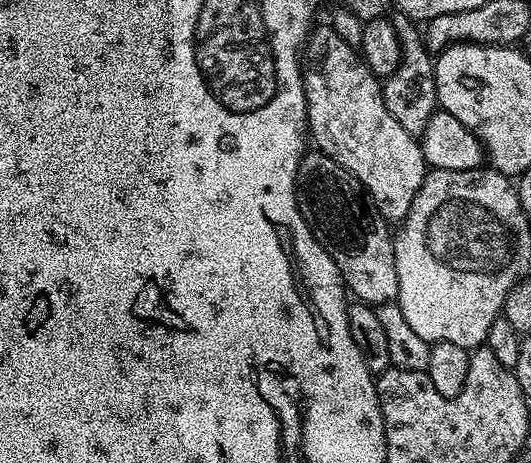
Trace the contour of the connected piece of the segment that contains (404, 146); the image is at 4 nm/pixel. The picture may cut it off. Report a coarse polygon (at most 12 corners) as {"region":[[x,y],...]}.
{"region":[[330,25],[302,51],[315,146],[389,224],[426,164],[381,80]]}

